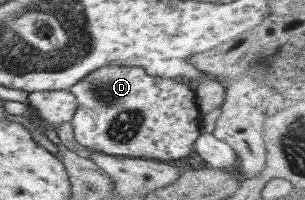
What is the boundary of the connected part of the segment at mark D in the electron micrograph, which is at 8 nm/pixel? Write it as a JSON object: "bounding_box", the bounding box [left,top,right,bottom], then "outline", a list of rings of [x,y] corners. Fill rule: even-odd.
{"bounding_box":[69,65,202,162],"outline":[[[110,65],[110,67],[102,67],[96,69],[96,71],[92,71],[92,73],[86,75],[82,81],[78,81],[77,84],[72,85],[69,91],[75,96],[76,104],[78,104],[75,114],[71,119],[72,128],[74,128],[74,136],[76,136],[76,140],[78,140],[80,144],[86,146],[86,148],[95,153],[108,154],[115,157],[140,157],[170,162],[188,156],[190,151],[193,150],[193,145],[196,143],[198,136],[201,134],[200,118],[202,116],[200,116],[199,106],[195,101],[193,83],[188,80],[179,79],[178,77],[176,77],[176,79],[168,79],[168,77],[152,77],[152,75],[148,75],[142,67],[114,67],[114,65]]]}

